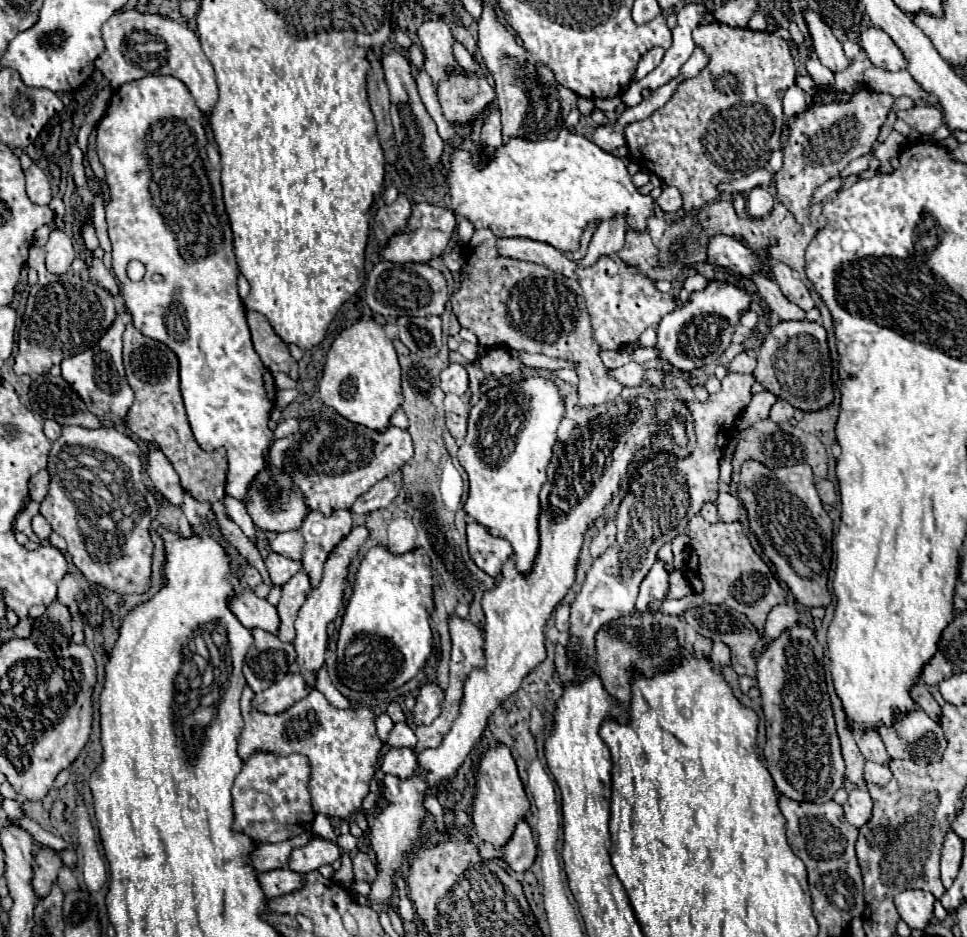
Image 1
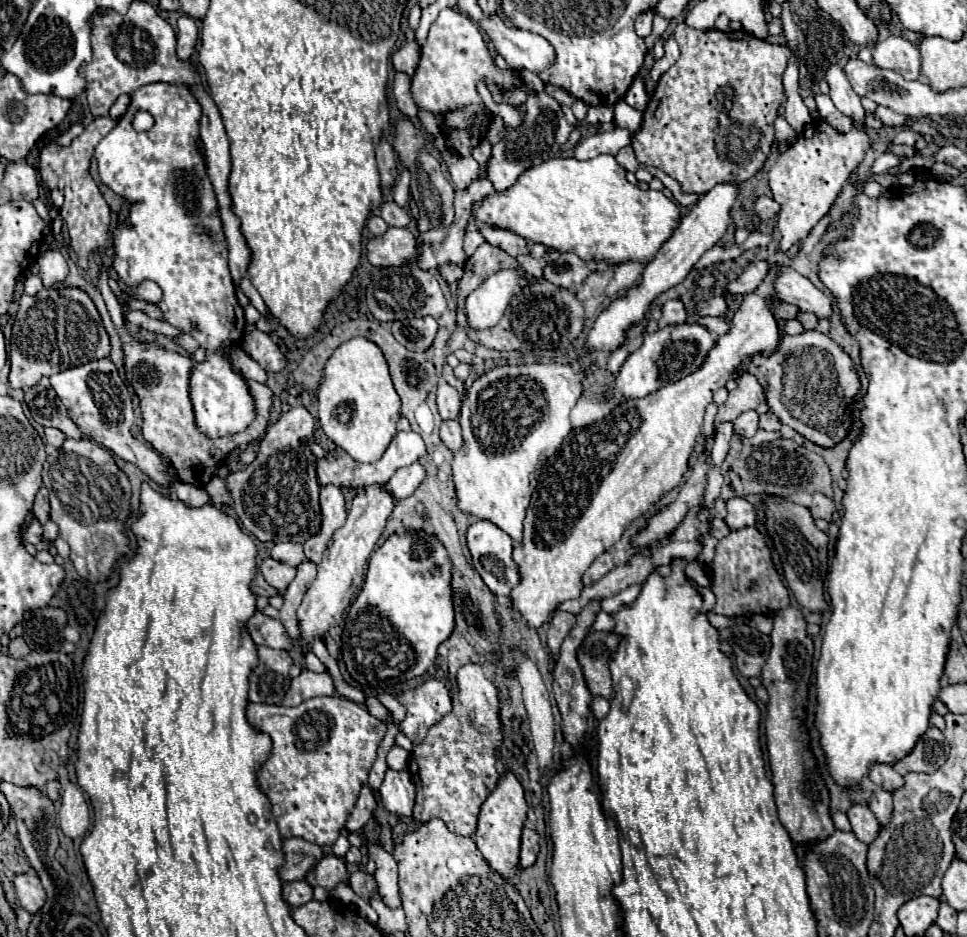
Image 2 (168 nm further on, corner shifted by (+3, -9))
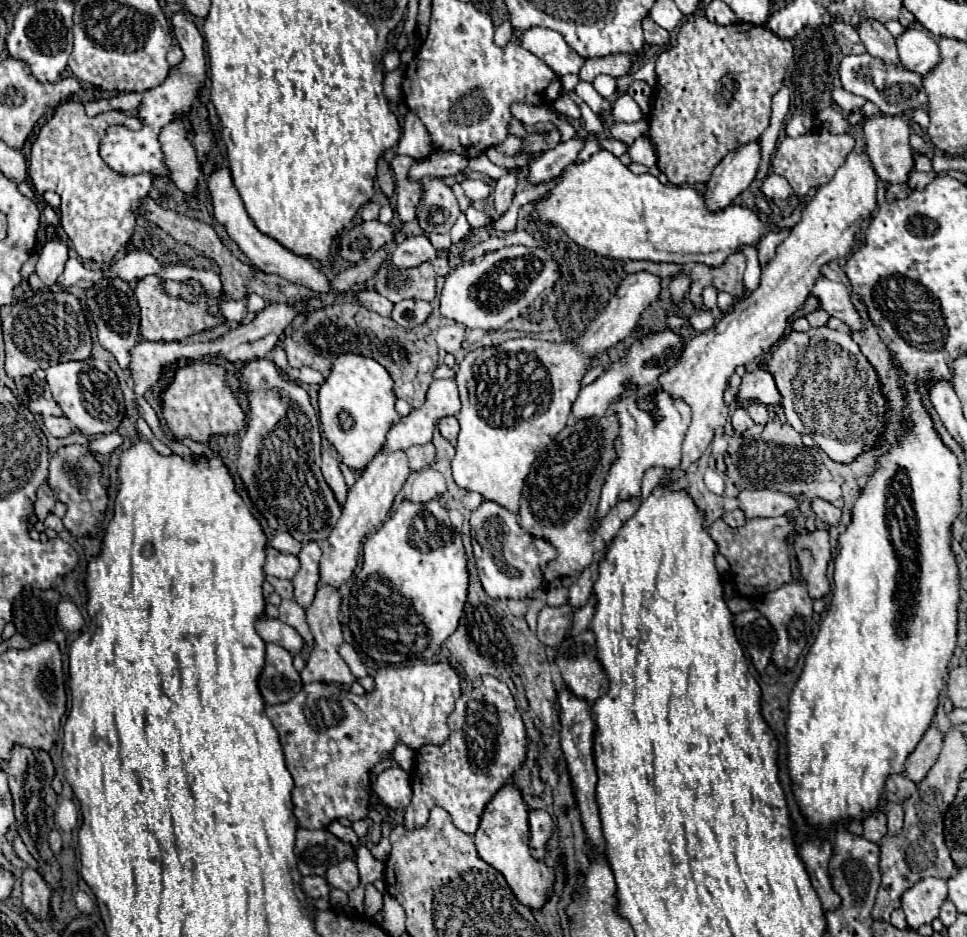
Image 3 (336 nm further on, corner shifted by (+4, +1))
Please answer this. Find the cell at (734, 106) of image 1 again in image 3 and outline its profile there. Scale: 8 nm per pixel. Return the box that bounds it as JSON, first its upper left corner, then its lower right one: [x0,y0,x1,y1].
[647,15,791,183]

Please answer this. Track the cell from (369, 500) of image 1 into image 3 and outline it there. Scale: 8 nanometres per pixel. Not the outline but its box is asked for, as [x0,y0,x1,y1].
[407,443,435,471]

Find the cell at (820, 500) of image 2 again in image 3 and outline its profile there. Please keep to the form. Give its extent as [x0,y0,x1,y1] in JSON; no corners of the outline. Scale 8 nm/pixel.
[811,499,841,525]

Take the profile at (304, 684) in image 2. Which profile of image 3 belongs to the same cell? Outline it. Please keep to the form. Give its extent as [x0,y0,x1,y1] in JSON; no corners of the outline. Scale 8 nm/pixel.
[301,585,357,685]

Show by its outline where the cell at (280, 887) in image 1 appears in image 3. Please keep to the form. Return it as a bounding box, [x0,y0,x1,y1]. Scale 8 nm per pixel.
[301,875,329,899]

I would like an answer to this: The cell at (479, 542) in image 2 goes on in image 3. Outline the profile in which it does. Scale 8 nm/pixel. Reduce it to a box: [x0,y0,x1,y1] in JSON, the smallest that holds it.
[471,501,557,599]

